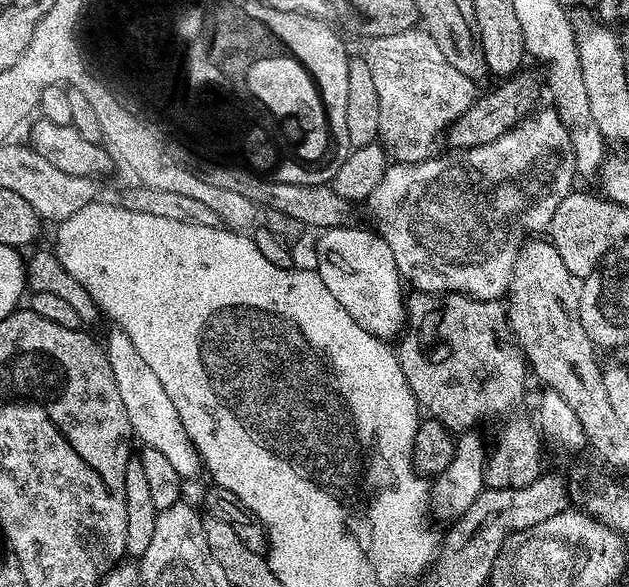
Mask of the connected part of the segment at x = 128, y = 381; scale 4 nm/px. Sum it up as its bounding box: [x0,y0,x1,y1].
[104,327,203,478]

